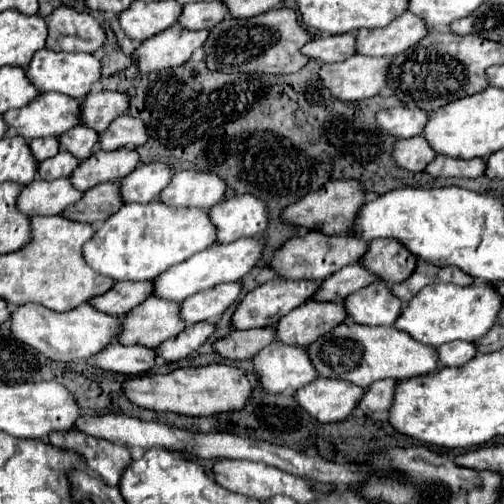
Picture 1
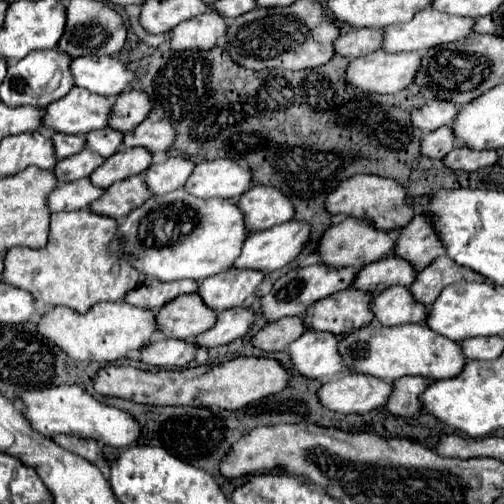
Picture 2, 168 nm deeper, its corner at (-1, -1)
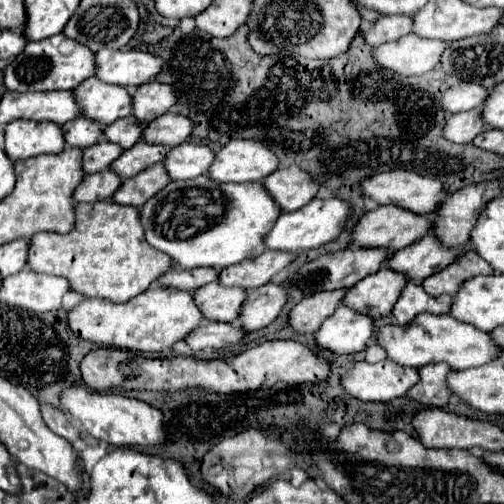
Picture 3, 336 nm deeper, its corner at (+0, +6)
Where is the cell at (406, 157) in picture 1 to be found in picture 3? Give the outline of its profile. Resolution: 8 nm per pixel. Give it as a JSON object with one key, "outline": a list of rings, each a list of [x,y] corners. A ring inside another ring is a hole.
{"outline":[[[470,109],[464,113],[454,113],[444,129],[444,137],[454,143],[470,143],[476,135],[486,129],[482,119],[482,109]]]}

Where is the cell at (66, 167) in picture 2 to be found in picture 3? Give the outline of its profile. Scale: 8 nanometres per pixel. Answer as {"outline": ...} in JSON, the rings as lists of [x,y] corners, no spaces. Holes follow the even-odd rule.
{"outline":[[[100,141],[98,145],[84,149],[84,169],[86,173],[98,173],[112,165],[122,155],[122,147],[110,141]]]}

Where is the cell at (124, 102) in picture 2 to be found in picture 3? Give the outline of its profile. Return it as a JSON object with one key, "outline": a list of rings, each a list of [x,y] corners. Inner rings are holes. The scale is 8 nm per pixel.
{"outline":[[[152,81],[140,85],[138,91],[134,93],[134,115],[138,117],[138,121],[150,123],[156,117],[168,113],[170,107],[174,107],[174,103],[176,103],[174,87]]]}

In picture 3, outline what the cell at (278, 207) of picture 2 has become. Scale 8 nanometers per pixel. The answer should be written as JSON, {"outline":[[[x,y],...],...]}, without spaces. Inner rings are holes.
{"outline":[[[298,165],[276,169],[266,181],[266,189],[270,189],[270,195],[278,205],[282,205],[282,211],[296,211],[304,207],[308,201],[312,201],[322,187],[320,181],[316,181],[308,171],[300,169]]]}

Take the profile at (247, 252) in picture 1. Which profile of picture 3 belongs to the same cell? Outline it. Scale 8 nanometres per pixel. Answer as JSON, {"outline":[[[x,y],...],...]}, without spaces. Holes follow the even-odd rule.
{"outline":[[[316,197],[302,209],[292,213],[282,213],[282,217],[278,217],[274,229],[266,235],[266,247],[274,251],[294,251],[294,253],[322,247],[334,241],[344,231],[350,215],[352,215],[352,205],[348,201],[338,197],[328,197],[328,199]]]}

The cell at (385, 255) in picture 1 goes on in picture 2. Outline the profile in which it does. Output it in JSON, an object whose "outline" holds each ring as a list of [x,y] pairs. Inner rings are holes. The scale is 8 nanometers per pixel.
{"outline":[[[413,216],[413,220],[401,228],[391,254],[407,260],[415,272],[421,272],[431,260],[441,256],[443,250],[439,248],[439,240],[435,240],[435,232],[431,232],[431,224],[427,224],[423,216]]]}

